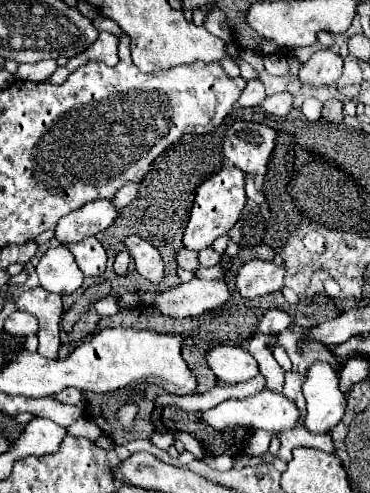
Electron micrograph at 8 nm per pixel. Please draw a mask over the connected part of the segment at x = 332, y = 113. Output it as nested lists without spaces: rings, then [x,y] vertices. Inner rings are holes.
[[[337,99],[325,101],[323,103],[323,119],[331,123],[341,123],[343,121],[343,105]]]

